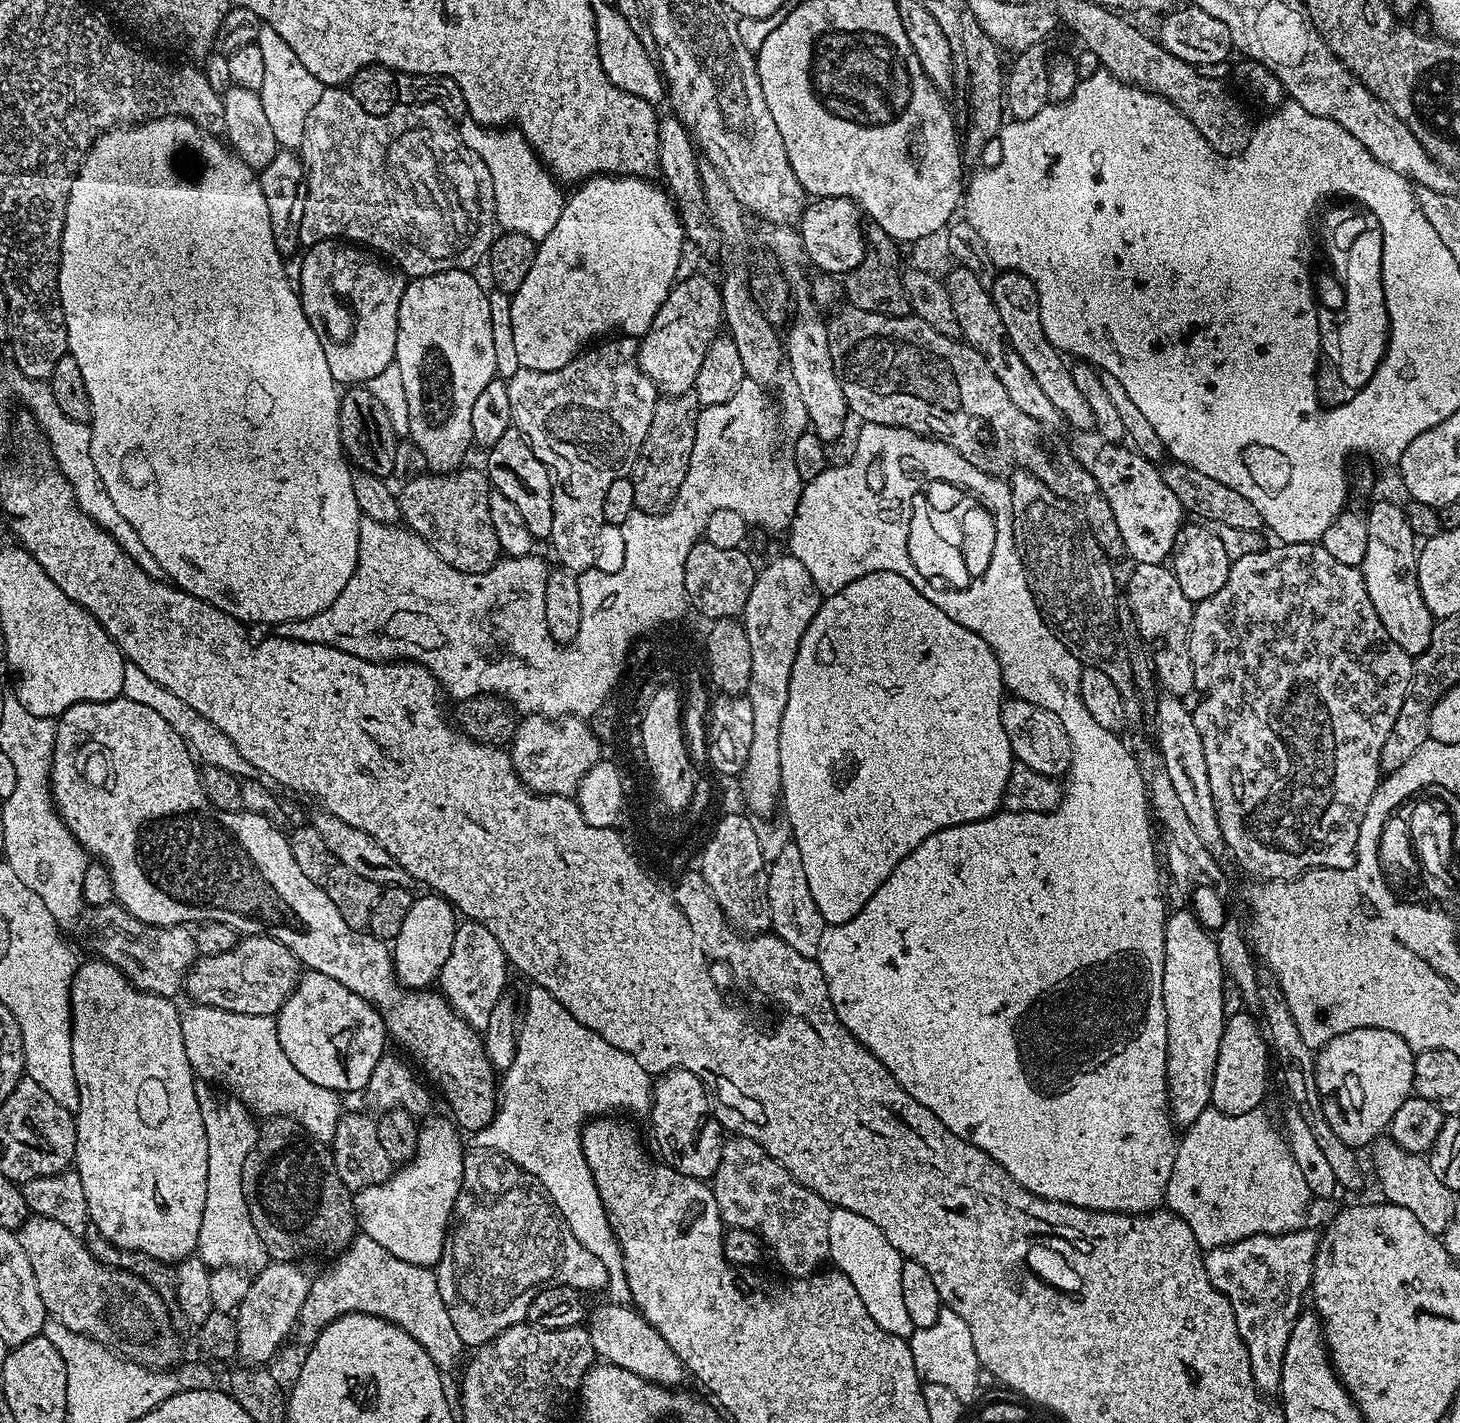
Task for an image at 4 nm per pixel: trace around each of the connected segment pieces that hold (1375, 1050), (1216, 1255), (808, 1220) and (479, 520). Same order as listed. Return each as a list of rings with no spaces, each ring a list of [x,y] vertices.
[[[1355,1028],[1330,1038],[1315,1053],[1322,1112],[1330,1130],[1357,1150],[1367,1149],[1389,1127],[1398,1106],[1413,1095],[1415,1055],[1394,1030]]]
[[[1305,1226],[1297,1228],[1295,1232],[1281,1232],[1278,1236],[1251,1236],[1250,1238],[1242,1238],[1233,1244],[1226,1246],[1218,1246],[1217,1248],[1209,1248],[1204,1252],[1204,1269],[1210,1278],[1210,1282],[1214,1287],[1220,1291],[1225,1298],[1230,1302],[1230,1306],[1234,1310],[1234,1322],[1238,1326],[1238,1334],[1242,1338],[1242,1342],[1248,1351],[1250,1358],[1250,1370],[1252,1371],[1252,1381],[1256,1383],[1257,1389],[1261,1393],[1272,1394],[1279,1393],[1280,1391],[1280,1375],[1282,1374],[1282,1358],[1286,1354],[1286,1342],[1290,1342],[1290,1330],[1294,1330],[1294,1322],[1300,1317],[1302,1305],[1300,1299],[1305,1299],[1306,1293],[1312,1287],[1312,1271],[1314,1270],[1314,1258],[1316,1251],[1320,1245],[1320,1236],[1317,1233],[1312,1233],[1311,1227]]]
[[[738,1135],[725,1139],[722,1158],[718,1162],[716,1175],[710,1181],[710,1187],[725,1225],[729,1229],[741,1228],[759,1233],[771,1258],[773,1256],[780,1263],[780,1268],[784,1271],[781,1273],[792,1278],[811,1276],[823,1265],[820,1263],[828,1260],[832,1208],[821,1196],[803,1188],[773,1156],[766,1154],[766,1150],[758,1146],[758,1142]]]
[[[461,467],[455,472],[447,474],[427,474],[416,476],[404,489],[399,489],[398,503],[403,523],[411,531],[431,544],[432,548],[454,570],[462,570],[466,574],[482,574],[500,563],[502,553],[498,534],[494,534],[494,522],[490,520],[490,494],[494,490],[487,471],[476,468]]]

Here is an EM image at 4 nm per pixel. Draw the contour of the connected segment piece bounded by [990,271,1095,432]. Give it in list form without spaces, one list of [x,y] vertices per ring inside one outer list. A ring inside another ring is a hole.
[[[1001,271],[993,280],[990,291],[998,316],[1006,328],[1008,341],[1014,346],[1014,350],[1018,351],[1022,362],[1030,368],[1030,374],[1034,374],[1046,398],[1053,403],[1061,417],[1066,422],[1068,420],[1072,427],[1088,430],[1088,432],[1093,431],[1095,429],[1094,414],[1091,413],[1086,398],[1082,397],[1082,392],[1074,383],[1071,367],[1068,362],[1064,362],[1065,357],[1049,342],[1042,329],[1041,302],[1032,280],[1017,271]]]

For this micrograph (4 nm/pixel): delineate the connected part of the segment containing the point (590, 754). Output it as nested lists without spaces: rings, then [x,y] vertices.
[[[525,715],[517,723],[510,745],[512,769],[531,792],[539,792],[542,796],[572,798],[586,776],[586,770],[590,770],[590,766],[594,766],[598,760],[596,746],[600,741],[590,726],[574,716],[560,719]]]

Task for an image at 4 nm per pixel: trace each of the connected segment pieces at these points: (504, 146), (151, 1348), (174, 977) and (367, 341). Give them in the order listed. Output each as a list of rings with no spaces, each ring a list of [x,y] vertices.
[[[471,118],[459,121],[460,137],[490,170],[494,178],[494,202],[496,223],[503,231],[526,234],[526,238],[537,242],[546,238],[562,215],[566,192],[555,176],[544,167],[540,157],[532,151],[521,132],[508,126],[501,130],[496,126],[485,126]]]
[[[29,1215],[18,1229],[18,1239],[38,1282],[38,1294],[42,1294],[45,1313],[51,1319],[62,1322],[70,1330],[83,1336],[89,1336],[94,1342],[111,1348],[118,1356],[132,1360],[143,1368],[168,1370],[180,1360],[180,1340],[176,1337],[176,1328],[172,1325],[172,1316],[168,1313],[169,1305],[142,1278],[124,1272],[120,1268],[109,1268],[98,1262],[90,1254],[81,1237],[75,1236],[59,1222],[50,1222],[50,1218]]]
[[[115,902],[85,907],[80,914],[79,928],[80,940],[92,951],[89,953],[93,957],[115,966],[135,988],[156,996],[176,998],[185,987],[189,968],[198,959],[191,927],[159,928],[134,918]]]
[[[339,239],[323,240],[305,252],[308,253],[300,264],[300,280],[298,276],[300,301],[326,350],[330,374],[340,386],[367,385],[374,374],[386,370],[396,359],[398,306],[405,277],[387,263],[371,260],[367,251]]]

